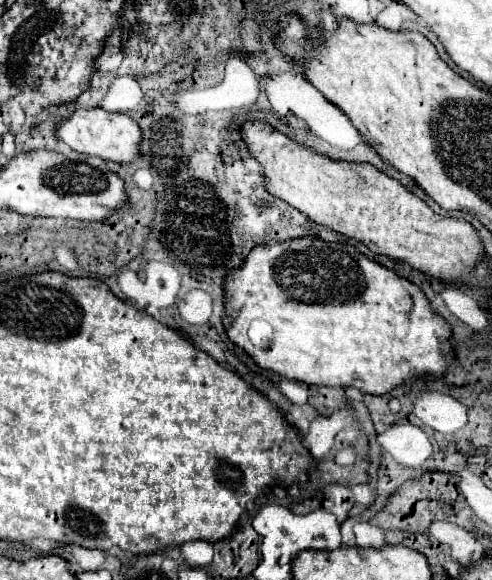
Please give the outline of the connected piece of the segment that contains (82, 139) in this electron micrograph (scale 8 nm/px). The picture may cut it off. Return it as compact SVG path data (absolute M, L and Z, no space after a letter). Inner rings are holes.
M77 108L71 112L69 118L55 124L55 138L65 142L75 152L87 154L87 156L99 156L103 160L113 162L133 162L139 158L139 142L141 142L141 130L139 126L125 114L113 114L101 108Z

